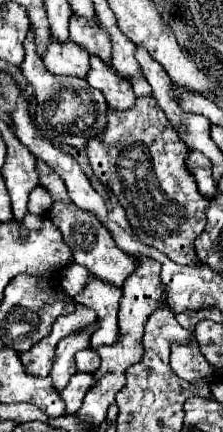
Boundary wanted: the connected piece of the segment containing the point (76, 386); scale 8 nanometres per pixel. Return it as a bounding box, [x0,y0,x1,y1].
[61,373,93,415]

